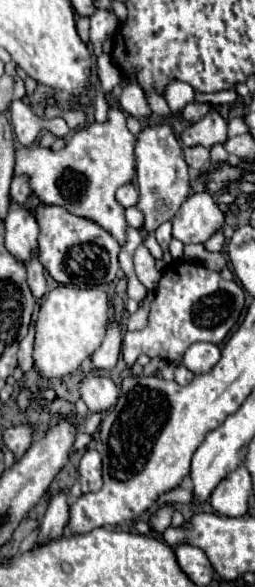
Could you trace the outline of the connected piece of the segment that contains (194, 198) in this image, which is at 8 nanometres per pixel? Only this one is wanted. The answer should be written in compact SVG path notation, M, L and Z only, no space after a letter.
M204 191L190 195L176 217L172 219L172 237L186 243L206 243L214 233L224 227L224 213L220 211L216 199Z

